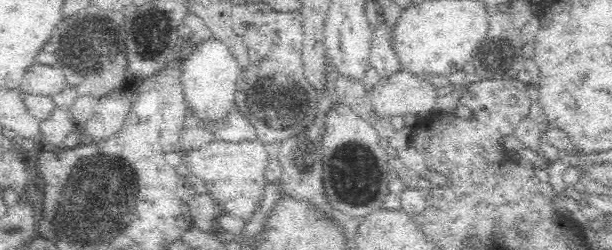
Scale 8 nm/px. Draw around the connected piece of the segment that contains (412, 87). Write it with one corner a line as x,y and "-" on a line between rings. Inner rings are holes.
396,72
388,78
381,78
368,99
372,114
378,120
437,110
434,90
408,72

